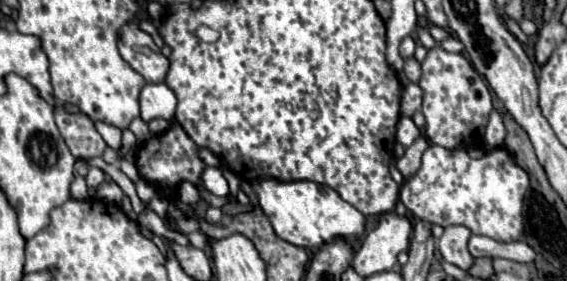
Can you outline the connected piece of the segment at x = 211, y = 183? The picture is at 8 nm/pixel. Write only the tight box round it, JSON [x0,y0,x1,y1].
[197,167,229,197]

